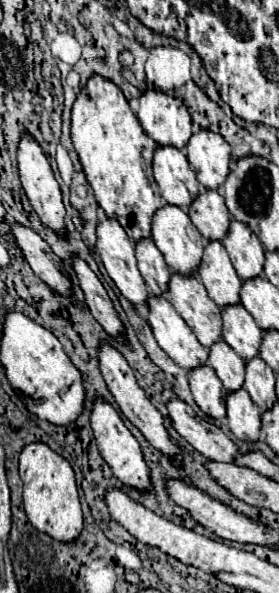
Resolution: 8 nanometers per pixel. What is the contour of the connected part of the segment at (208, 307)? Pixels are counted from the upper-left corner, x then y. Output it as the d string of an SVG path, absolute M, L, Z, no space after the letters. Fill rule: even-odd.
M172 274L166 298L184 318L184 322L194 330L204 348L210 348L216 340L222 338L220 306L208 296L204 284L196 274Z

